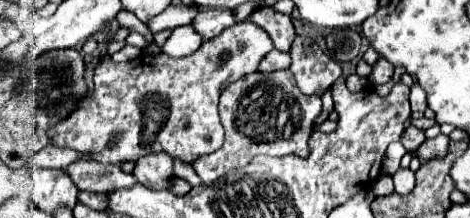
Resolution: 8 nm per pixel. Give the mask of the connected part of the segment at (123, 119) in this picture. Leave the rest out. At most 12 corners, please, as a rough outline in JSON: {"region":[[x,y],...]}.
{"region":[[236,22],[194,54],[102,60],[48,136],[104,164],[224,142],[218,98],[274,46]]}

